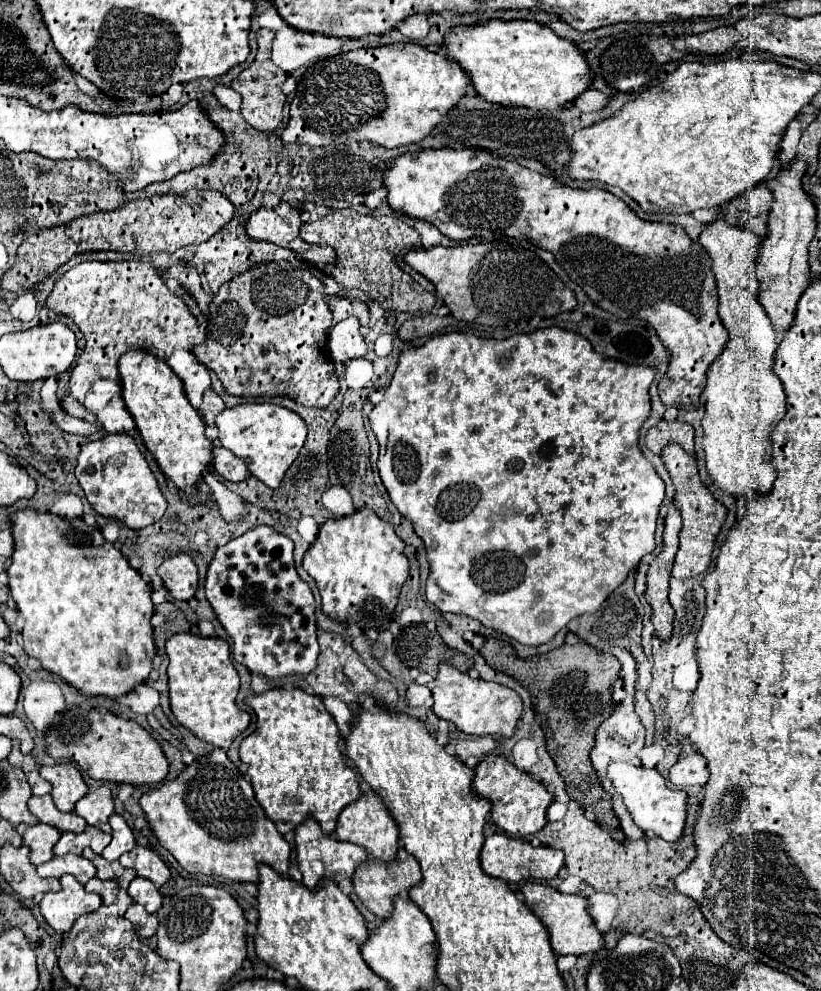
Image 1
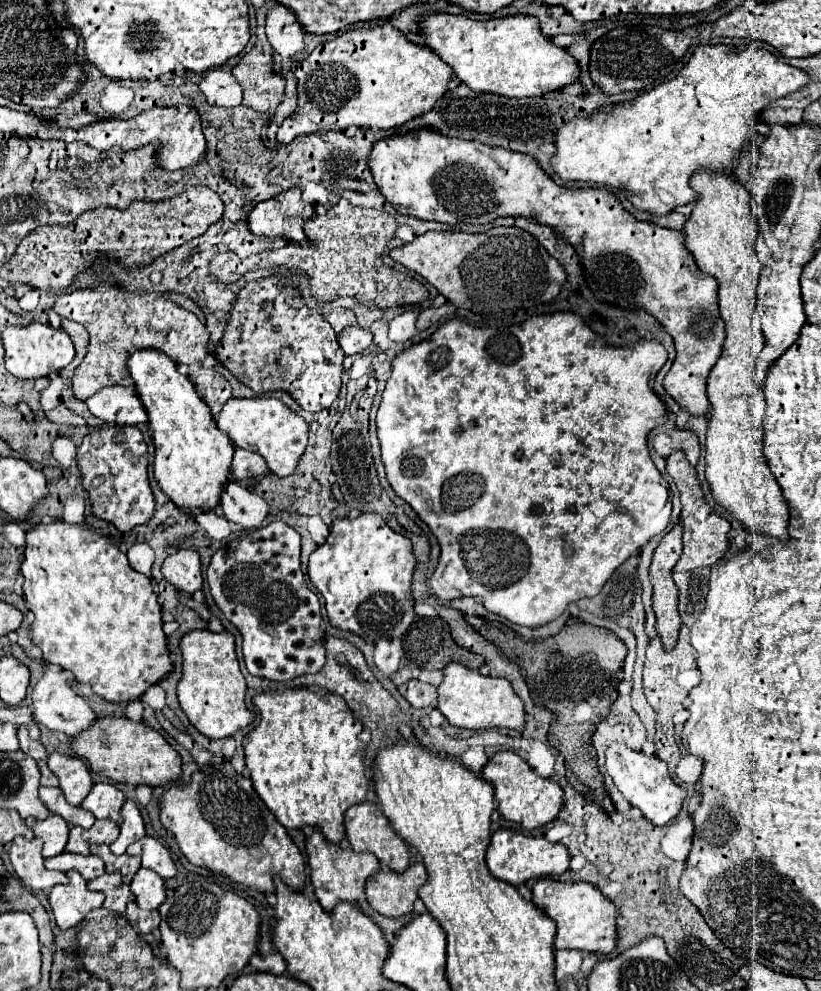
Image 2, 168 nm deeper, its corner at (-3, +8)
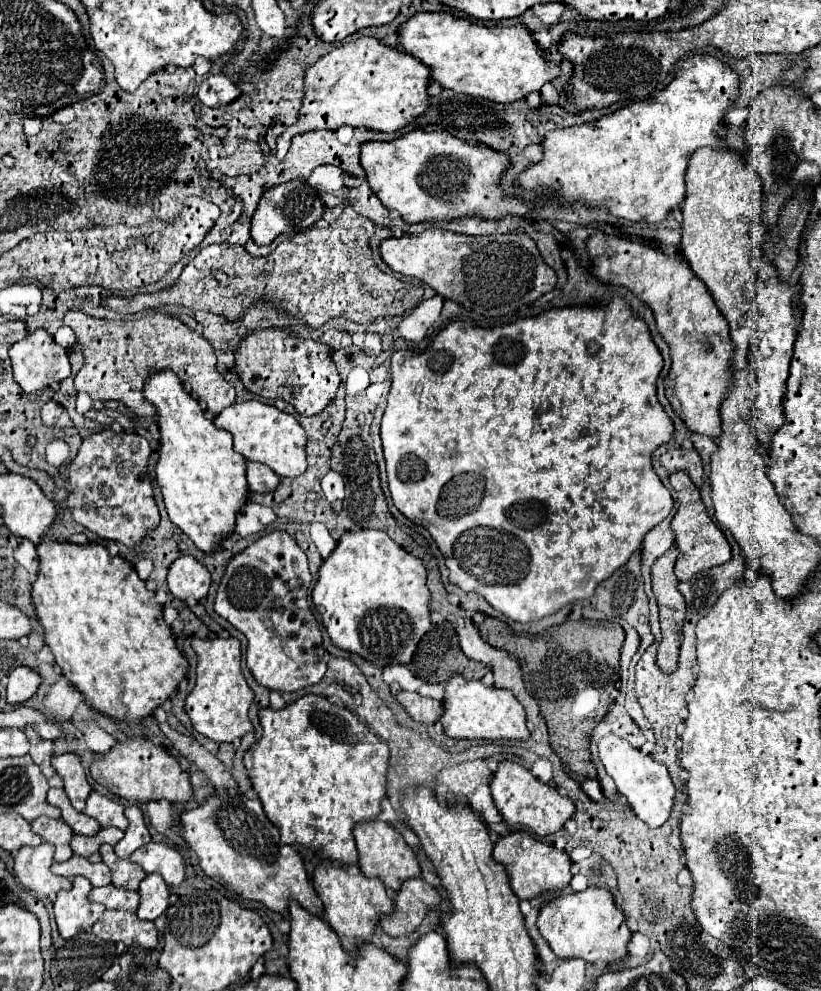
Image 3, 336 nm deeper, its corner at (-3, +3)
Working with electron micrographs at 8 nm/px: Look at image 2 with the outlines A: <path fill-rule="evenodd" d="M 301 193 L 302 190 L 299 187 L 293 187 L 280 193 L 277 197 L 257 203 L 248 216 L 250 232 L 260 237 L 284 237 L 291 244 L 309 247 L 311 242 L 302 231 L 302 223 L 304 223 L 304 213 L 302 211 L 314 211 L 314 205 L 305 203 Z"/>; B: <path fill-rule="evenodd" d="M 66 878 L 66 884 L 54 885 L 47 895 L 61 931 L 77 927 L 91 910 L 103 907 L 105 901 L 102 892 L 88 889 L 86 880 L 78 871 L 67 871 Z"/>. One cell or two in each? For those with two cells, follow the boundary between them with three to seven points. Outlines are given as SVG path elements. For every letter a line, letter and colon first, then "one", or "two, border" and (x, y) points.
A: one
B: one

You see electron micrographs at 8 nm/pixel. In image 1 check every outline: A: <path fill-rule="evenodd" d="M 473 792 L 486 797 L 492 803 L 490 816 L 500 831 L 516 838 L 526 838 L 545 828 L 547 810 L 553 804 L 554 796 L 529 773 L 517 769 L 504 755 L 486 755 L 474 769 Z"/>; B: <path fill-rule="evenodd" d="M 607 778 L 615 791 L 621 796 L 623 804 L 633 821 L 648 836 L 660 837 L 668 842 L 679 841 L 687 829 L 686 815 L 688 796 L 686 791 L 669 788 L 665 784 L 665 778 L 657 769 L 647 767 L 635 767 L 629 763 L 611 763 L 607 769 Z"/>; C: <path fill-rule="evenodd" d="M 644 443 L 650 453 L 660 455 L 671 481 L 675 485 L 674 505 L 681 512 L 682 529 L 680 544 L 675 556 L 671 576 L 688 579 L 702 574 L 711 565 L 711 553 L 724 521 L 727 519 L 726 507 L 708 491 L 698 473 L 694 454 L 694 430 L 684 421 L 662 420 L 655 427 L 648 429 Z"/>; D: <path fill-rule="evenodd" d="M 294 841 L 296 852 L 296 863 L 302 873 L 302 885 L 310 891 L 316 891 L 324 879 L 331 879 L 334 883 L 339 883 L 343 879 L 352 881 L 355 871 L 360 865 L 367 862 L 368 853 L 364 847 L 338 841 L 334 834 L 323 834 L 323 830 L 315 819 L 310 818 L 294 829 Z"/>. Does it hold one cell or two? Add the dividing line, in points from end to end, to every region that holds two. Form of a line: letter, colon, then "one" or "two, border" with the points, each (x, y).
A: one
B: one
C: two, border (660, 454), (669, 443), (678, 444), (685, 451), (693, 454)
D: one

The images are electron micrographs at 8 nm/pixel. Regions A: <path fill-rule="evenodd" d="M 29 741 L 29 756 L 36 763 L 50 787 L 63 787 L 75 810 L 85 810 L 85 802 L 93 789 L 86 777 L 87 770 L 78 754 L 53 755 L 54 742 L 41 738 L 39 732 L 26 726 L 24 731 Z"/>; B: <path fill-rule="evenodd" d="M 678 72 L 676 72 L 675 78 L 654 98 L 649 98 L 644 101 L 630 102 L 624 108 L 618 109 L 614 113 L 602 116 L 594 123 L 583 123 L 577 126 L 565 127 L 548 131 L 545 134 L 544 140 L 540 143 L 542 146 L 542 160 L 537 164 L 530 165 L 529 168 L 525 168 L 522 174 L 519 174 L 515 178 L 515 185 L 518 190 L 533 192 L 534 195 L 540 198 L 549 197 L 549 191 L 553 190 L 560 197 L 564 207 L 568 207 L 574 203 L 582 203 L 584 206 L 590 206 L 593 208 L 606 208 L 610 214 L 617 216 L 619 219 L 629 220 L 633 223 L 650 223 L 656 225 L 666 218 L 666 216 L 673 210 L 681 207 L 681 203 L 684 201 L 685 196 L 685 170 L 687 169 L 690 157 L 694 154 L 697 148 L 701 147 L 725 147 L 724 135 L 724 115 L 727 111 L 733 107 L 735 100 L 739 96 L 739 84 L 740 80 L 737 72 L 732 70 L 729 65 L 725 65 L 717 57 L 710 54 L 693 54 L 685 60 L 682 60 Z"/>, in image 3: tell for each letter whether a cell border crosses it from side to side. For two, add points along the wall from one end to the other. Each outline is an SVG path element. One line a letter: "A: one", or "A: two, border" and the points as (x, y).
A: two, border (53, 755), (50, 762), (62, 779), (63, 786)
B: one

